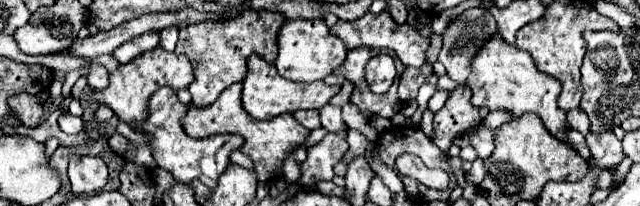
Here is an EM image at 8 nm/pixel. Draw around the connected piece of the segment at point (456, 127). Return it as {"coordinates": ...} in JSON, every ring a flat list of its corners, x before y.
{"coordinates":[[459,85,457,89,451,91,443,109,435,113,431,141,441,149,451,147,453,139,459,133,467,133,479,123,481,123,481,115,479,115,479,109,473,107,469,101,469,87]]}

